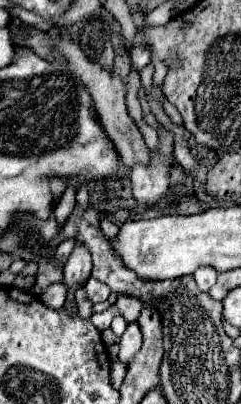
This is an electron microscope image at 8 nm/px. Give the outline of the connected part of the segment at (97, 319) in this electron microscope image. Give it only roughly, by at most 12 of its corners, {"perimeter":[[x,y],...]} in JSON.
{"perimeter":[[115,305],[100,313],[93,313],[91,322],[104,331],[119,315]]}

